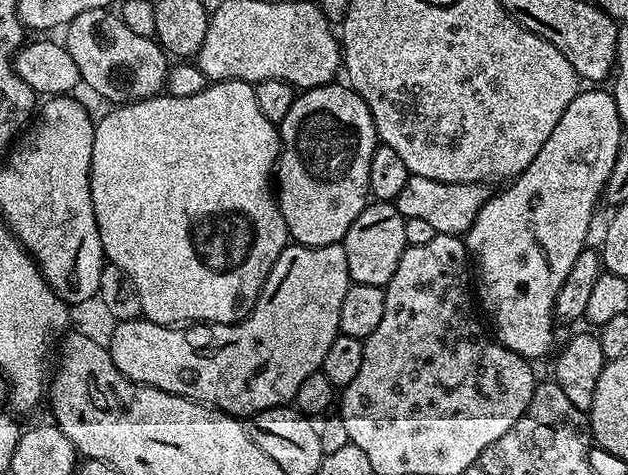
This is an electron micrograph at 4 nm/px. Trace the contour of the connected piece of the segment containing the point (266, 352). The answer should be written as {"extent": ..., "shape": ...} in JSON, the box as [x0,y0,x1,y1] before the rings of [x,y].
{"extent":[108,244,351,416],"shape":[[[288,244],[282,249],[280,256],[270,269],[270,275],[266,278],[262,295],[258,297],[254,309],[242,321],[233,324],[186,324],[179,328],[178,326],[161,326],[155,322],[147,322],[145,318],[140,317],[135,322],[117,323],[113,327],[115,329],[114,335],[111,336],[110,342],[108,341],[108,349],[116,368],[120,368],[120,372],[125,378],[131,378],[134,382],[141,382],[144,386],[160,388],[164,392],[175,394],[181,398],[192,398],[195,402],[201,402],[231,416],[243,416],[242,414],[253,416],[273,406],[285,406],[293,403],[300,384],[304,384],[304,380],[308,380],[308,376],[321,371],[324,356],[332,345],[332,340],[336,340],[336,336],[340,332],[338,328],[340,324],[340,304],[344,304],[344,296],[351,285],[350,273],[348,272],[348,256],[340,244],[336,246]]]}

